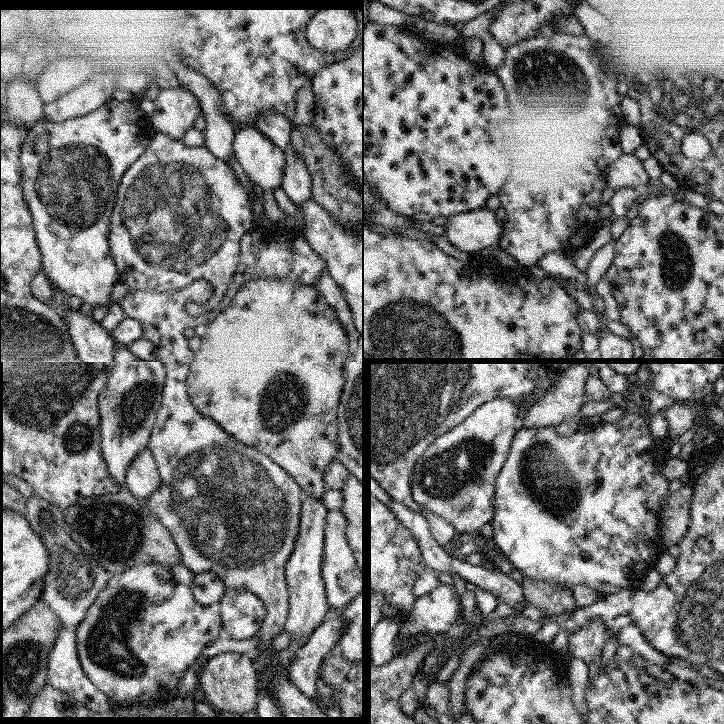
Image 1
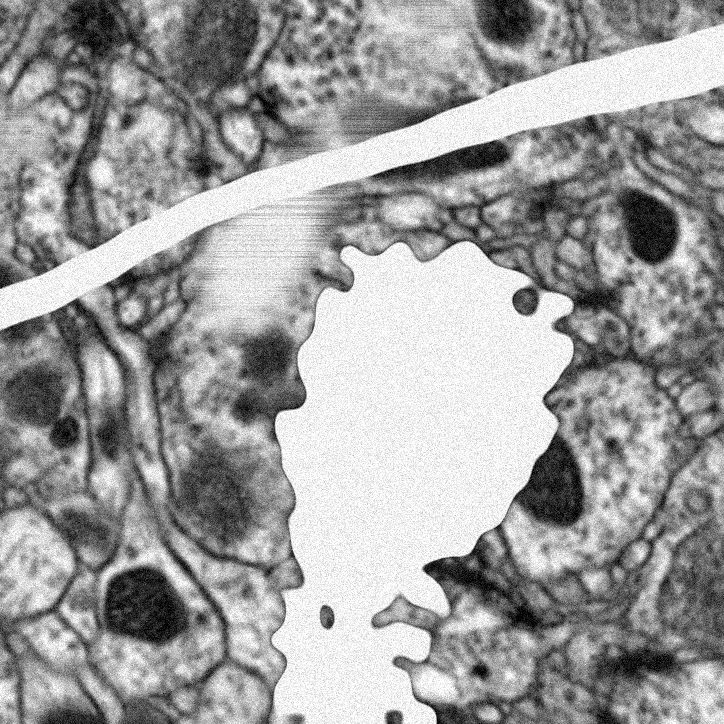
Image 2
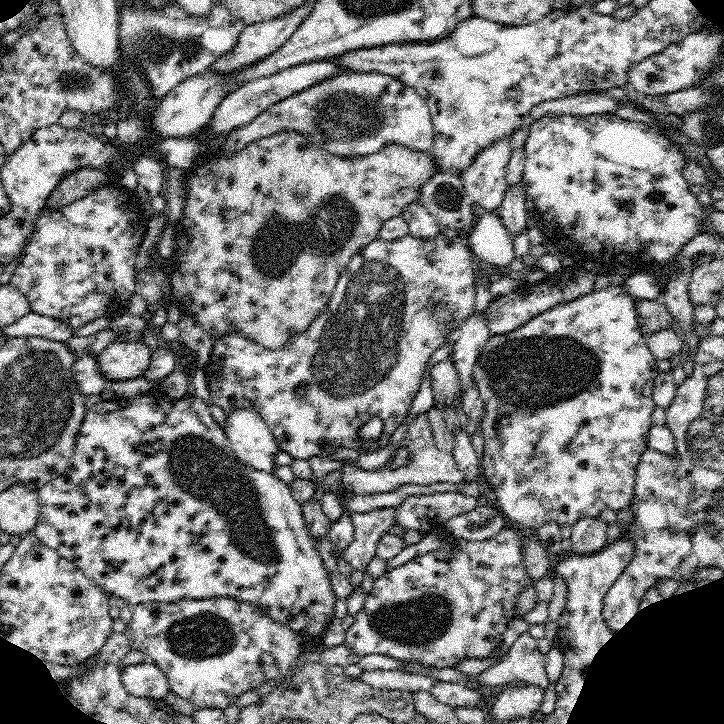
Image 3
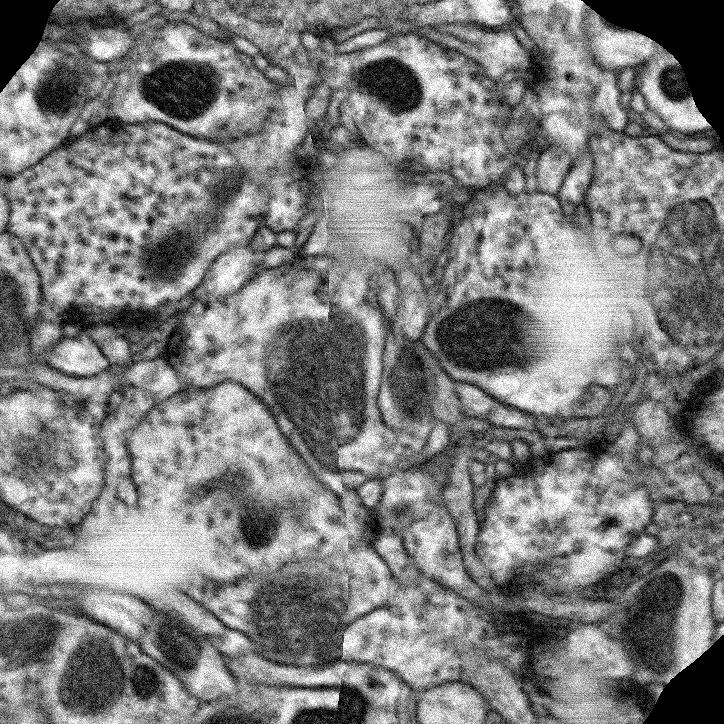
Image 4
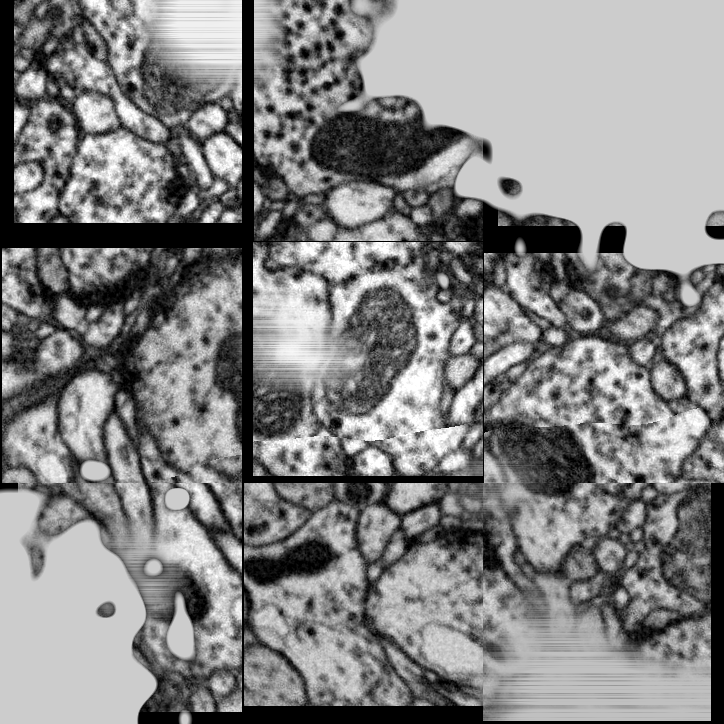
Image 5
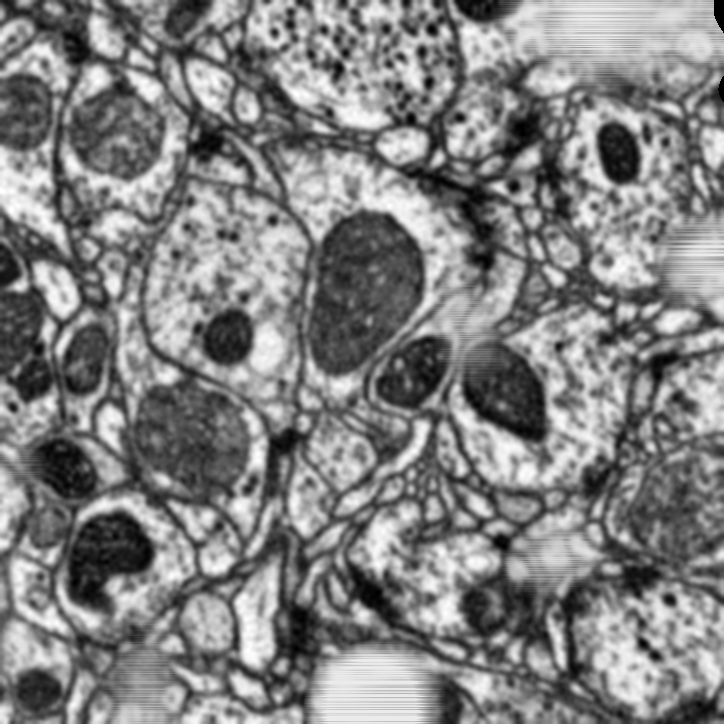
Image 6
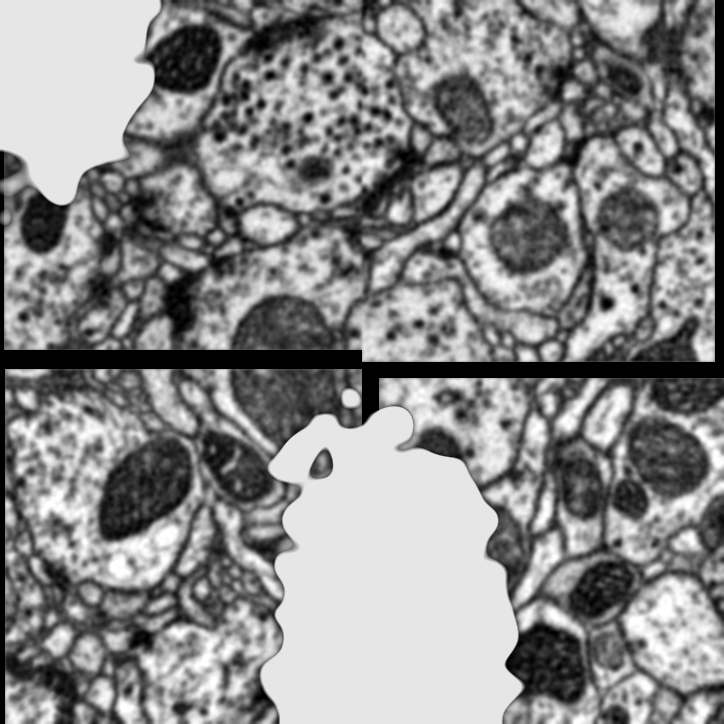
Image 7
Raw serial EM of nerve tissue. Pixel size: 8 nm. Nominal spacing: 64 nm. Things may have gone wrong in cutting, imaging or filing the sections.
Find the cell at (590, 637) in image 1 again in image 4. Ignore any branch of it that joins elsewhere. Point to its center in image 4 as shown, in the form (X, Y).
(652, 420)

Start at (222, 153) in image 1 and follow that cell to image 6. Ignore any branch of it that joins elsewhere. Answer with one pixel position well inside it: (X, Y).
(170, 69)

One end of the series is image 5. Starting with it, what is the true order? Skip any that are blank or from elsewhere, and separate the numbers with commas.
5, 3, 2, 4, 7, 6, 1

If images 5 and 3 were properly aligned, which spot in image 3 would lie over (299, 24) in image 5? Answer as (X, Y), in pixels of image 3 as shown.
(77, 517)

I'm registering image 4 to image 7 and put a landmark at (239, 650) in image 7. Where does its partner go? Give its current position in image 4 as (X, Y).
(534, 516)

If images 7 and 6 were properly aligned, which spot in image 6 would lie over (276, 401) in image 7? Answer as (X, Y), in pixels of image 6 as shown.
(377, 302)

